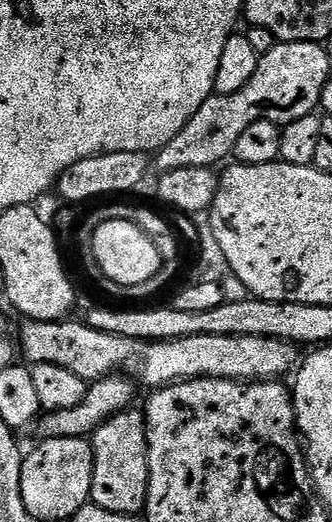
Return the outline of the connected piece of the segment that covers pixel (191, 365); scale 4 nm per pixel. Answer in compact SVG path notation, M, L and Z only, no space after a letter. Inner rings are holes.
M23 320L22 330L17 330L16 333L21 356L23 353L31 366L56 363L56 367L64 367L72 371L72 375L80 375L80 379L87 383L100 381L103 377L121 371L133 378L139 386L150 385L151 390L174 385L177 381L195 381L197 377L219 377L245 382L273 381L285 378L285 373L290 368L293 370L300 361L299 346L267 337L200 335L177 337L175 341L137 341L96 331L91 325L74 320Z

